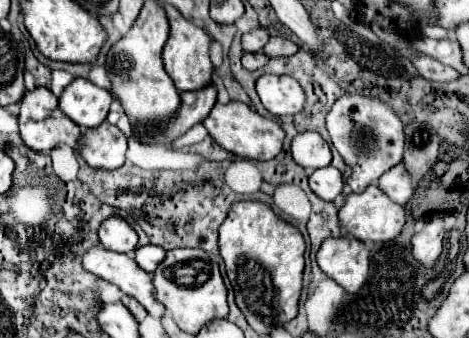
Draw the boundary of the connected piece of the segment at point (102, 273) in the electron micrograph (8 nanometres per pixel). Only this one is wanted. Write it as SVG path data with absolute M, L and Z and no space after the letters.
M101 245L93 247L83 257L83 267L93 275L117 285L123 293L135 297L151 317L161 319L165 307L155 299L153 275L143 271L133 257L123 253L105 251Z

